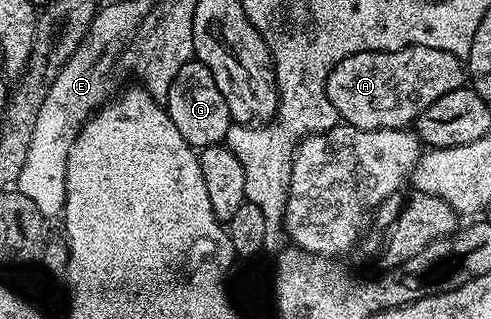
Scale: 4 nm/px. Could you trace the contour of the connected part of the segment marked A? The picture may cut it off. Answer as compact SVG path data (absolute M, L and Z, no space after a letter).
M424 45L388 53L365 51L349 55L327 77L329 103L346 124L358 129L402 129L419 113L465 81L465 65L452 53Z

